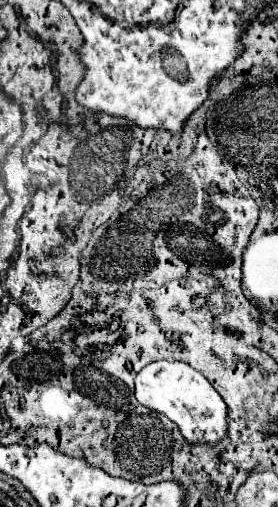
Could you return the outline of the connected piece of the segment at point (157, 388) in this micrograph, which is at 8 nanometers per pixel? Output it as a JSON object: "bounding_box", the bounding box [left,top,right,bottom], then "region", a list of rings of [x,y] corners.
{"bounding_box":[136,362,228,444],"region":[[[152,362],[136,376],[136,398],[148,408],[164,412],[178,424],[190,444],[218,444],[228,432],[228,410],[222,396],[194,368],[182,362]]]}

